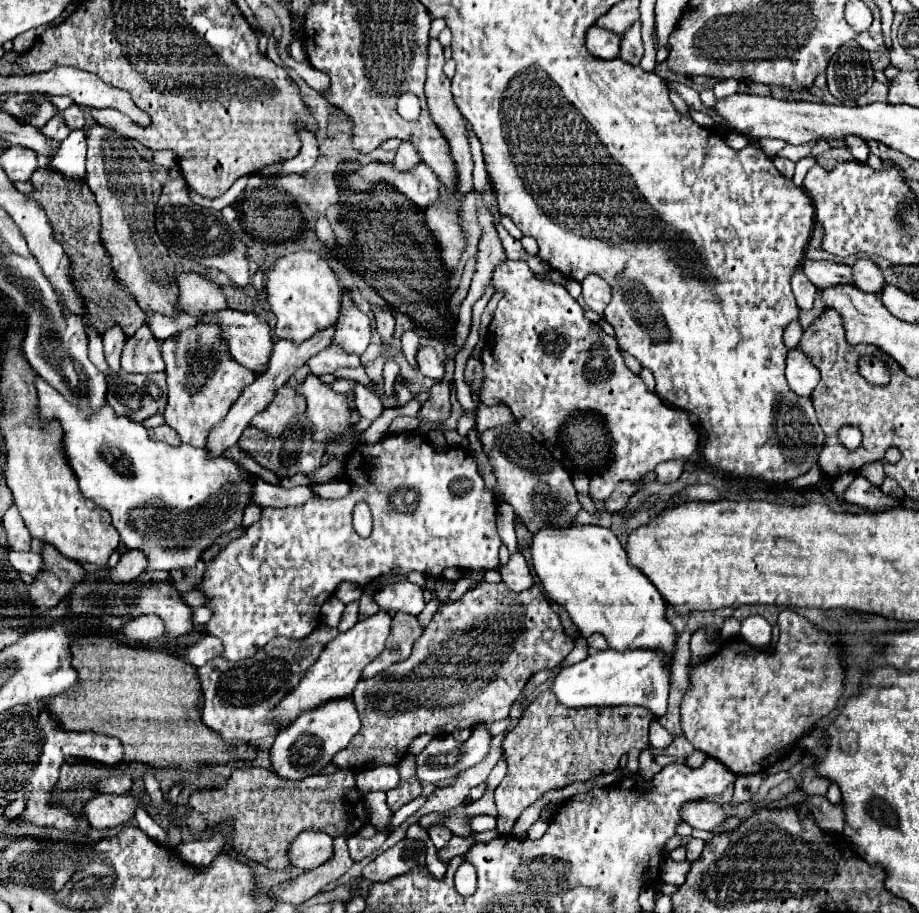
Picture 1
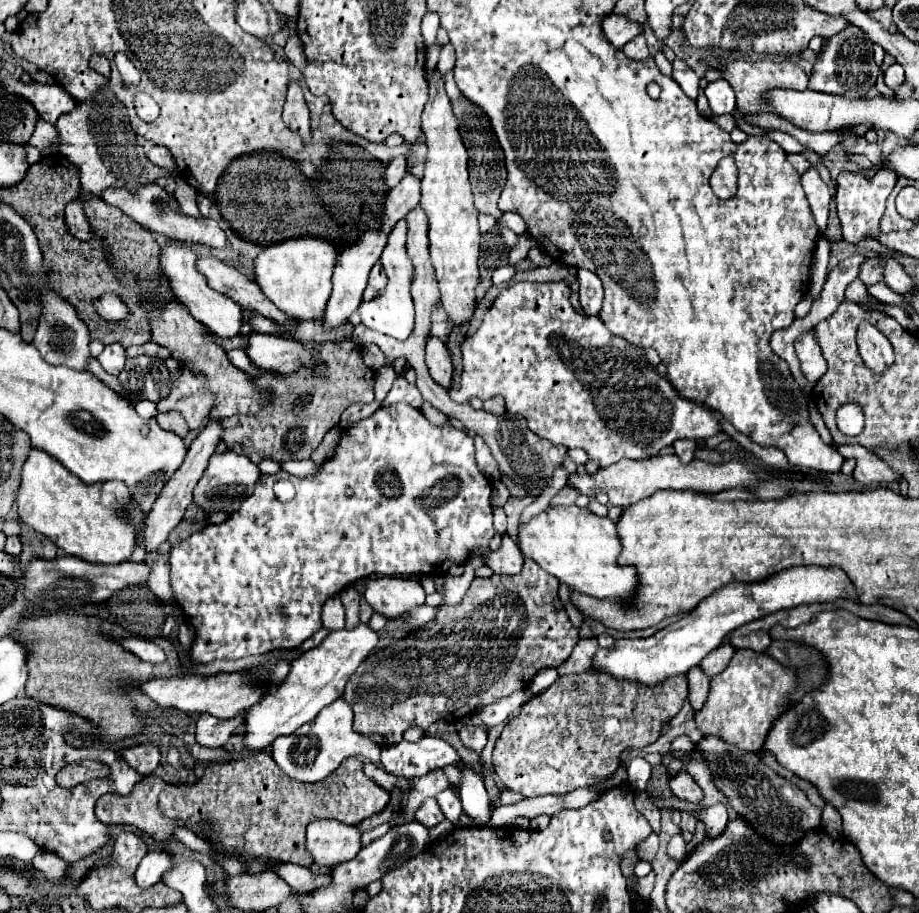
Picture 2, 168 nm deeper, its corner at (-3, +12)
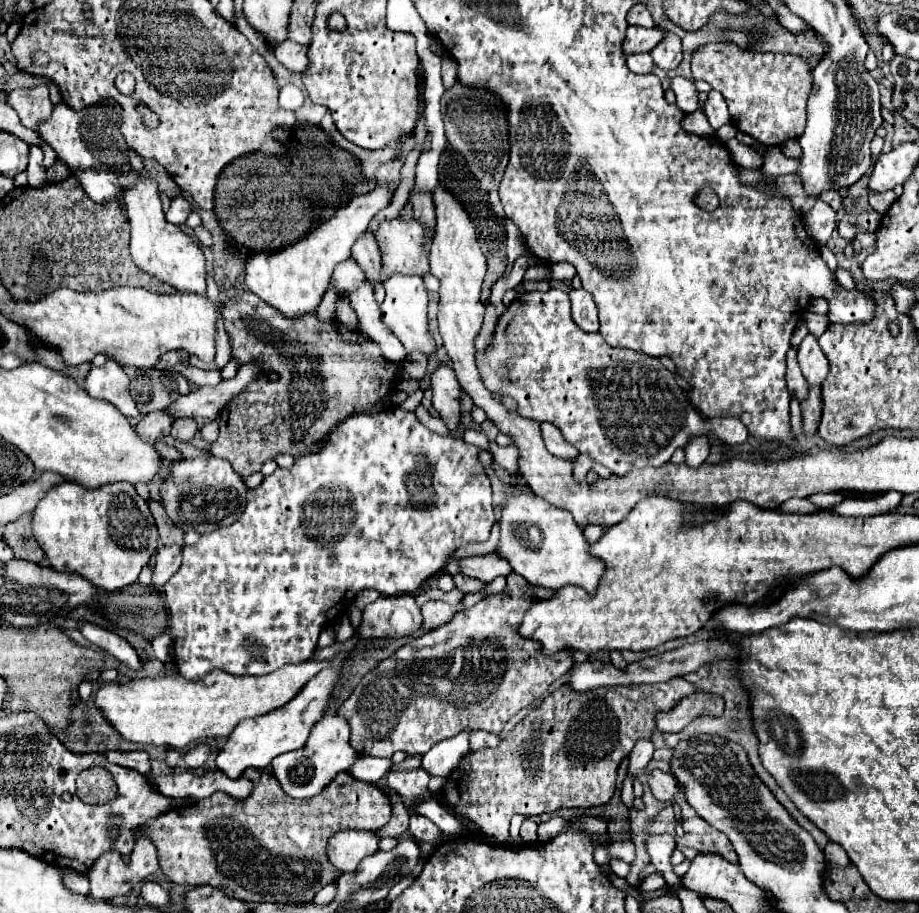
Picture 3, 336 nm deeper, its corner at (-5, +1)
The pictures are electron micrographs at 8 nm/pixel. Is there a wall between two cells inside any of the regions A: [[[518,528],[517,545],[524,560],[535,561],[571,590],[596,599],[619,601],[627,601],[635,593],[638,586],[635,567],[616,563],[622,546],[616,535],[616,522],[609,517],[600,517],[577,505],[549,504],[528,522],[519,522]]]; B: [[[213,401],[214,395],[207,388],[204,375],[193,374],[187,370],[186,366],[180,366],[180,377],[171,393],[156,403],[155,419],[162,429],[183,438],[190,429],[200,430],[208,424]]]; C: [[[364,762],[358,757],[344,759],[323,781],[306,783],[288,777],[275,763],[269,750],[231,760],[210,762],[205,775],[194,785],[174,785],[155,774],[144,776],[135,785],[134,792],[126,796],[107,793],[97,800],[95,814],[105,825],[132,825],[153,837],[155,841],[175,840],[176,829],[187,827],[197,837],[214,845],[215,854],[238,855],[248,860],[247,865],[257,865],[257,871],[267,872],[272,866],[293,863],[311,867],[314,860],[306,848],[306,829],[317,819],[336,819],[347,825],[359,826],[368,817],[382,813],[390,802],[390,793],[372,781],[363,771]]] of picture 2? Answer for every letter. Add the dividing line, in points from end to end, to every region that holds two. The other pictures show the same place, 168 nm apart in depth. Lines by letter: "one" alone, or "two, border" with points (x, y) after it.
A: one
B: two, border (156, 414), (167, 410), (176, 410), (190, 428)
C: one

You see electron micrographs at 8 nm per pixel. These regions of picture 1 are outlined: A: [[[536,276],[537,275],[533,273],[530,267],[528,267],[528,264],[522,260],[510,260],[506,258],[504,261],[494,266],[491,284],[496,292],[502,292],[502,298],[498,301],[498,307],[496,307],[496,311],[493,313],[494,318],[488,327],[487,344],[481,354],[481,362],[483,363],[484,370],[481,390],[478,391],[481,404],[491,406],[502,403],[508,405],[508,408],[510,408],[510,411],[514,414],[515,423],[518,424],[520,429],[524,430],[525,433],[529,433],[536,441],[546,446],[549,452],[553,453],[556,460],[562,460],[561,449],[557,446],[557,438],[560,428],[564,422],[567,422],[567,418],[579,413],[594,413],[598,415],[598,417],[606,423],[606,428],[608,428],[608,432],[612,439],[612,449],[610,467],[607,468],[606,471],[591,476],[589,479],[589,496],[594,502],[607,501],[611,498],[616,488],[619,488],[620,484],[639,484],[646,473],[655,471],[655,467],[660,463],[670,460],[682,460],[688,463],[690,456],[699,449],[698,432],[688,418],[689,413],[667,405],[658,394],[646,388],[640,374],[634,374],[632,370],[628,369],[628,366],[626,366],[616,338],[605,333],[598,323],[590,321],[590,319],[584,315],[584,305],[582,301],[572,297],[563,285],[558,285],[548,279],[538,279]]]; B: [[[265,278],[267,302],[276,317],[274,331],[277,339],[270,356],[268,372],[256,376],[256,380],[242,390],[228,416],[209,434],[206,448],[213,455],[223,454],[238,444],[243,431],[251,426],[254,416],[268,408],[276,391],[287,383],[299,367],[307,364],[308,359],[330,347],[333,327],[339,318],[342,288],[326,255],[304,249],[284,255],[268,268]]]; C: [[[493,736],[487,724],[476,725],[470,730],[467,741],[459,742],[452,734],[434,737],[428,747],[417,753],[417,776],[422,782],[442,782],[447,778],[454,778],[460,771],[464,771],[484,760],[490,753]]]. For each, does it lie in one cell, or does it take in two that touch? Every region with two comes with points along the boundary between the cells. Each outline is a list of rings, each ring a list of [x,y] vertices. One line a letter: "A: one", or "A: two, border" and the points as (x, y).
A: one
B: two, border (332, 328), (319, 331), (300, 344), (286, 339), (277, 340)
C: one

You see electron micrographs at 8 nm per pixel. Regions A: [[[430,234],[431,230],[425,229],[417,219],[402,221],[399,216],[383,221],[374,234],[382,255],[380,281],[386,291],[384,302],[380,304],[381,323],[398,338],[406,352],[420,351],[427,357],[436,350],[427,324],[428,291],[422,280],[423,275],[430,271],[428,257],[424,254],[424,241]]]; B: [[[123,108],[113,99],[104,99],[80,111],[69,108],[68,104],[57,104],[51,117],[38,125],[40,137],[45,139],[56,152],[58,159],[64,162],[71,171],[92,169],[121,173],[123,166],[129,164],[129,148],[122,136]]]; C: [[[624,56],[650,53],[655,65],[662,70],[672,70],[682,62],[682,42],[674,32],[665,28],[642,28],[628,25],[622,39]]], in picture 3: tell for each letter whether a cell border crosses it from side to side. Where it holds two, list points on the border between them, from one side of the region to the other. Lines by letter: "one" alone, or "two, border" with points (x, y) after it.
A: two, border (421, 277), (416, 274), (394, 272), (382, 281)
B: one
C: two, border (659, 29), (661, 38), (649, 52)

